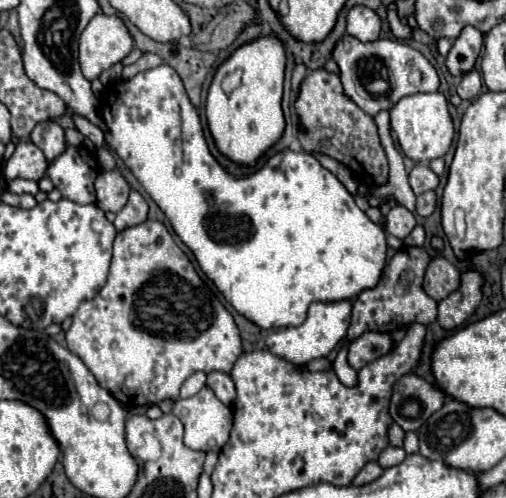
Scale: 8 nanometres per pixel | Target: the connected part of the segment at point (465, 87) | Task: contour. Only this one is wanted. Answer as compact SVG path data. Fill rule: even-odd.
M470 71L462 77L462 83L458 85L456 91L462 99L474 99L474 97L478 97L480 89L482 89L482 79L480 79L478 71Z

